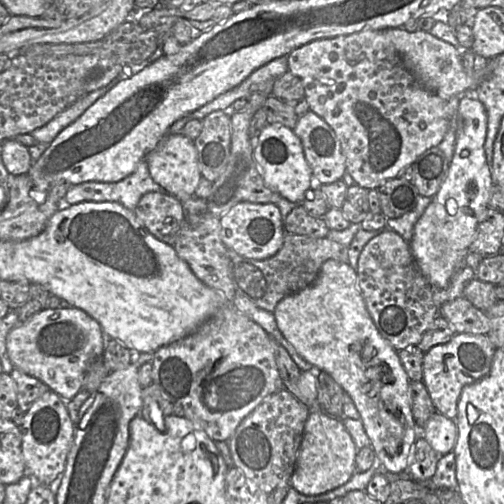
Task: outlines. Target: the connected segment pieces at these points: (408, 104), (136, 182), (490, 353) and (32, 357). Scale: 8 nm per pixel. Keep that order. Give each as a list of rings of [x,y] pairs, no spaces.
[[[385,30],[359,31],[349,35],[314,40],[287,55],[288,70],[299,77],[309,109],[335,132],[346,160],[346,171],[356,185],[378,189],[425,151],[436,147],[449,129],[446,101],[424,88],[404,66]]]
[[[145,160],[138,163],[134,172],[117,182],[83,182],[68,187],[67,204],[83,201],[118,202],[134,211],[141,197],[148,192],[165,192],[151,177]]]
[[[455,333],[449,342],[424,353],[423,383],[437,412],[456,422],[463,387],[488,375],[496,349],[488,335]]]
[[[44,308],[8,333],[6,347],[14,368],[39,379],[63,400],[70,401],[83,388],[90,364],[102,357],[107,339],[100,324],[81,309]]]

